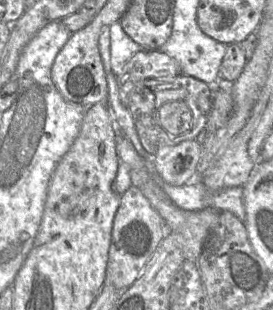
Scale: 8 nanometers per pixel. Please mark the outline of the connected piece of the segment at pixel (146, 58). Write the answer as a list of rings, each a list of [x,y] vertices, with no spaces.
[[[160,50],[135,53],[117,75],[121,102],[128,106],[135,85],[145,79],[174,77],[181,73],[177,61]]]

